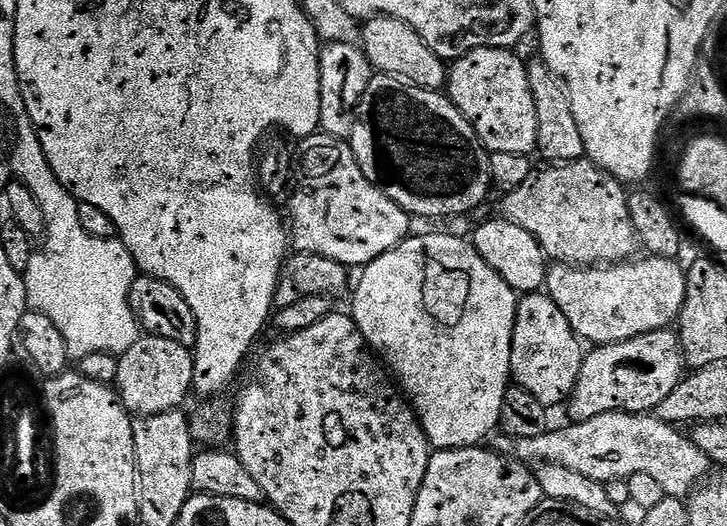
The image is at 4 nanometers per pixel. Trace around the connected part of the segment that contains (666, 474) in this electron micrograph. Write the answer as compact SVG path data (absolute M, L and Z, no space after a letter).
M611 412L610 414L602 414L598 418L572 422L569 425L569 428L553 427L537 438L514 438L500 432L493 435L488 444L491 451L500 456L508 456L520 463L566 466L566 470L586 474L586 478L598 480L603 485L610 483L611 480L628 481L634 474L650 474L650 478L655 478L662 485L665 497L668 498L684 495L687 497L705 479L703 476L707 474L708 468L710 469L708 455L691 438L685 433L683 436L680 433L683 431L679 427L662 422L654 414Z

